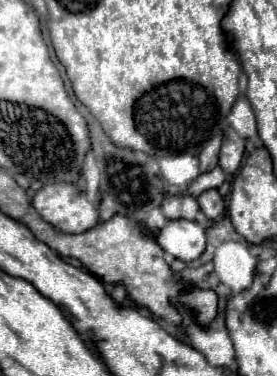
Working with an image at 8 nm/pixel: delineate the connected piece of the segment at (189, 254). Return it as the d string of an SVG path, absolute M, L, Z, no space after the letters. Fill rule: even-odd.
M168 221L164 229L156 233L158 245L180 261L194 261L206 249L206 229L196 221Z

